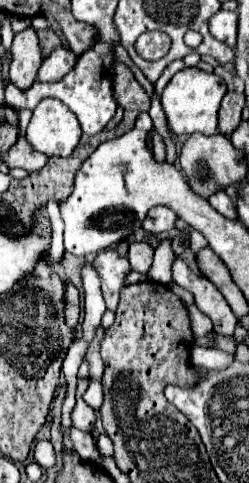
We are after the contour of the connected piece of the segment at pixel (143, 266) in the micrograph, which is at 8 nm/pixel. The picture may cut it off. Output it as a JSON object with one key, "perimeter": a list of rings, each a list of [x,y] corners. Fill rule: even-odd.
{"perimeter":[[[132,242],[128,248],[128,258],[130,258],[132,270],[136,270],[140,274],[148,274],[150,266],[152,266],[152,256],[154,256],[154,248],[146,242]]]}

